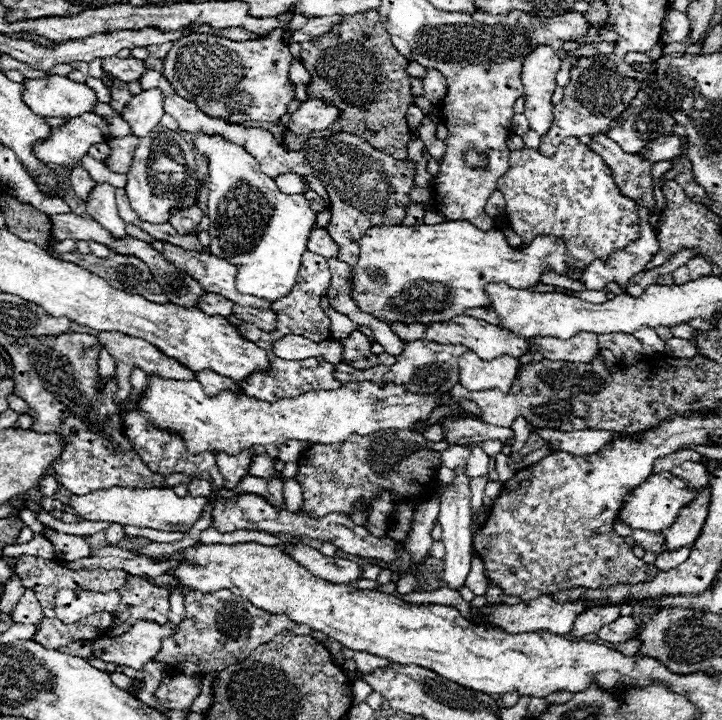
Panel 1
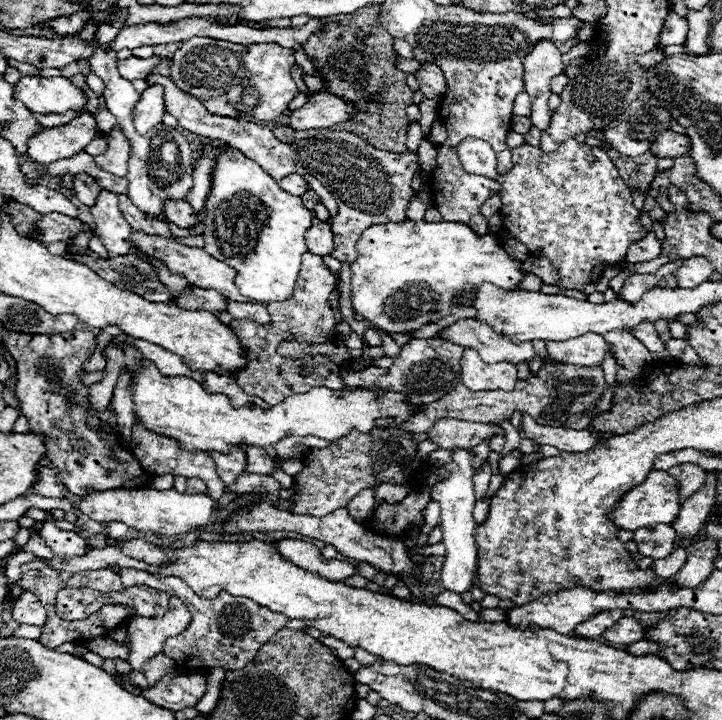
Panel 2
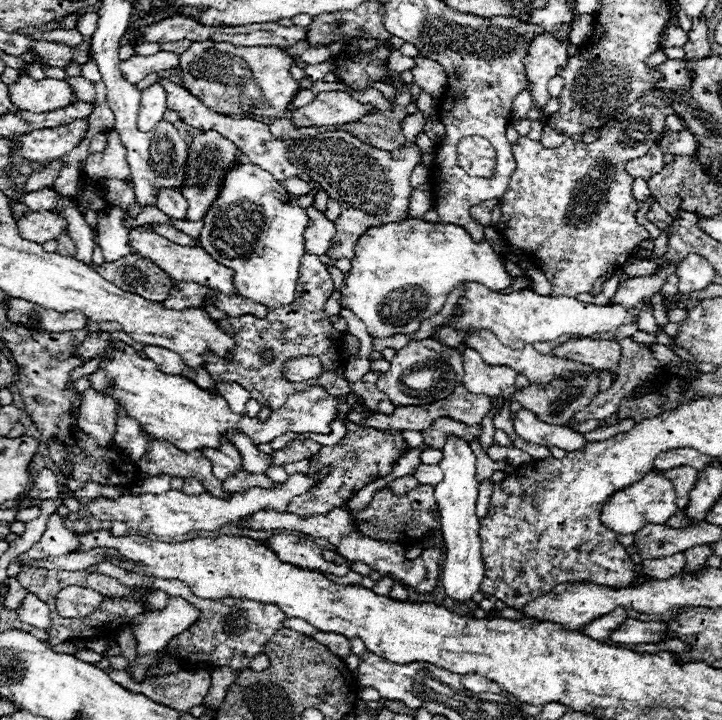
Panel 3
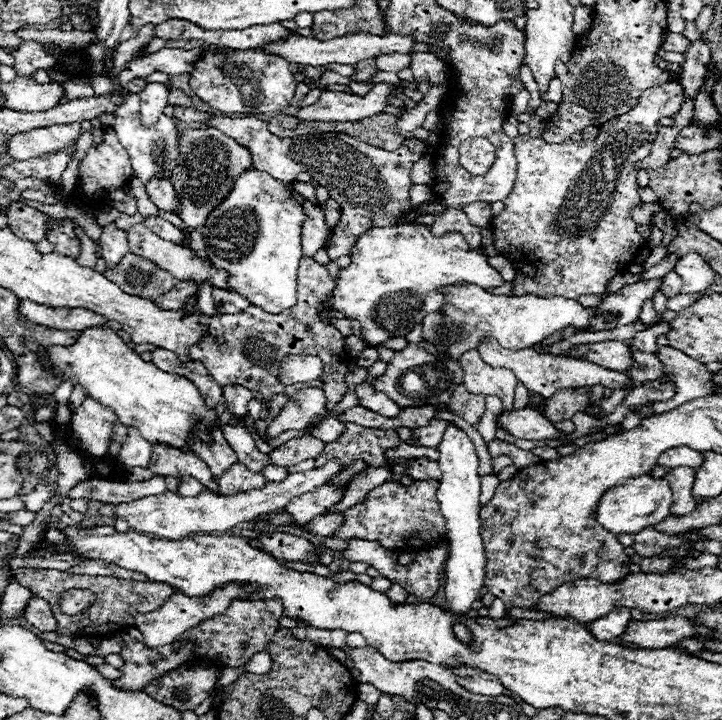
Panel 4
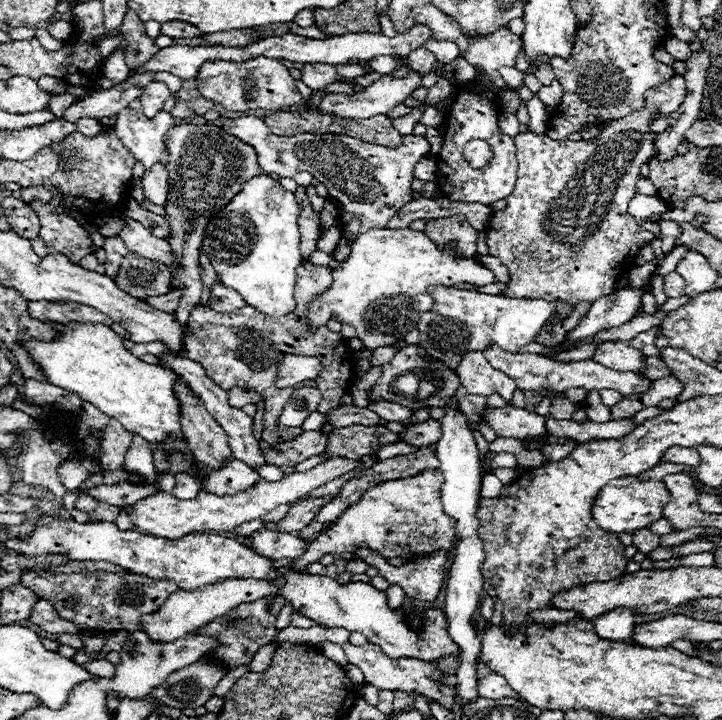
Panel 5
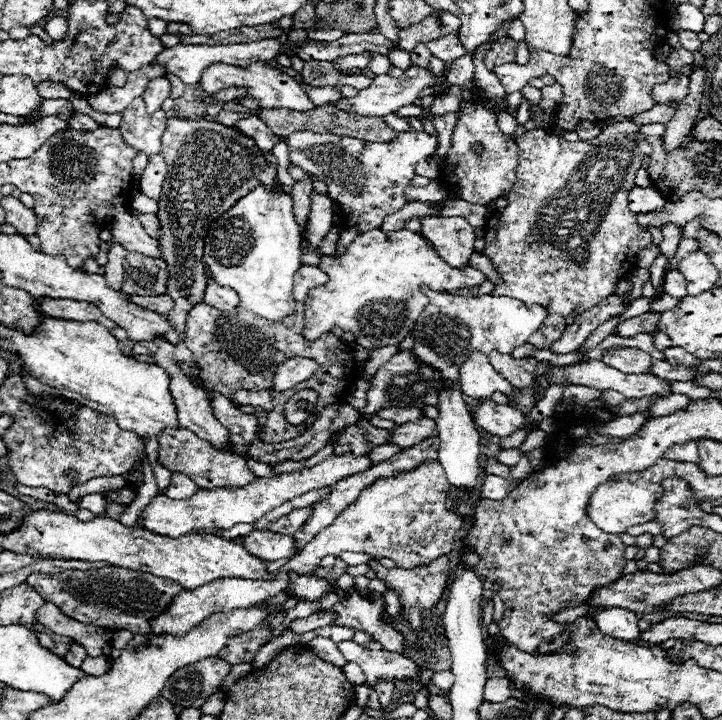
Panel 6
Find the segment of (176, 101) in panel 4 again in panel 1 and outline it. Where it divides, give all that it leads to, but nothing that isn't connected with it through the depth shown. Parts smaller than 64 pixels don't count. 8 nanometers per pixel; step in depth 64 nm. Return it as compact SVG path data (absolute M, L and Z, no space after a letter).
M146 70L142 78L138 80L142 90L160 88L164 96L164 112L174 116L180 130L186 132L204 132L204 134L222 134L226 140L234 144L242 144L260 164L260 170L268 176L280 176L286 172L300 174L300 176L316 176L332 202L330 214L332 220L328 224L328 234L338 244L338 260L356 264L360 254L360 238L366 234L366 230L374 226L394 226L400 224L406 216L410 202L410 190L414 186L414 162L410 160L394 160L392 156L374 150L366 140L350 134L330 134L326 138L310 138L304 142L300 152L286 152L280 144L276 144L274 136L268 130L262 128L246 128L240 124L228 124L220 118L210 118L194 102L188 102L180 98L170 82L162 76L162 72Z

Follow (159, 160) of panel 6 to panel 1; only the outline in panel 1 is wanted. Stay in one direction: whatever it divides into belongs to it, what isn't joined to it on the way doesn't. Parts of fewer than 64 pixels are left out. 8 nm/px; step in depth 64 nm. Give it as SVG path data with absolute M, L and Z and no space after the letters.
M192 206L192 208L172 212L170 214L170 224L178 234L192 234L198 228L202 216L204 216L202 210L198 206Z

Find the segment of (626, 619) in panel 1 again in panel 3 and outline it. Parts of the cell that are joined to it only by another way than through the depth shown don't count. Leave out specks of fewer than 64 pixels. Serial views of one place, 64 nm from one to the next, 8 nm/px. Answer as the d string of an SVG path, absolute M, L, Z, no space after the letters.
M628 618L628 622L622 622L622 628L614 630L614 634L610 634L610 640L618 642L618 644L662 642L664 632L666 632L664 622L640 622L640 620Z

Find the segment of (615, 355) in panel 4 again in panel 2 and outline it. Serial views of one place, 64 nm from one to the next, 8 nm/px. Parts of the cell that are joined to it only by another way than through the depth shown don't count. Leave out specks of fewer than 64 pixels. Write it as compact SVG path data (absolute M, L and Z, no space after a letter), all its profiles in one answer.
M582 334L582 338L570 338L570 342L546 342L548 356L554 362L600 366L606 352L612 352L600 334Z

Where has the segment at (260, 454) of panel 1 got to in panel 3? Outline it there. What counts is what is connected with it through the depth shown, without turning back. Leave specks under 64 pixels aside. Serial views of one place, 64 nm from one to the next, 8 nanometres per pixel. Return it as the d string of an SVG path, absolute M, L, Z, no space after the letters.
M230 432L230 442L240 450L240 456L242 456L242 464L244 464L244 470L250 472L250 474L266 474L268 468L272 466L270 462L270 456L260 452L254 442L250 442L250 438L246 438L246 434L240 434L240 432Z

